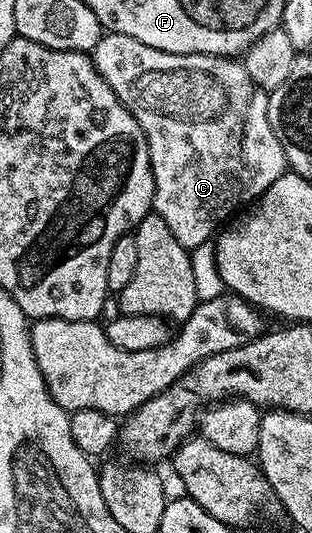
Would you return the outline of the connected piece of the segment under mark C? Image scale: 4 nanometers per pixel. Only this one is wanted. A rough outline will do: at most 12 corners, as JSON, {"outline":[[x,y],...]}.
{"outline":[[116,32],[91,53],[190,250],[283,172],[240,61]]}

